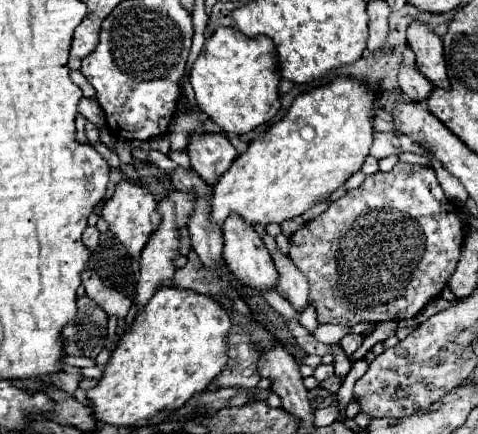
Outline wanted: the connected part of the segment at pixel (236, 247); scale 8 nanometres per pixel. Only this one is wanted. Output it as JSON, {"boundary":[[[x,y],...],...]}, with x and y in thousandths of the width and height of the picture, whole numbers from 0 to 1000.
{"boundary":[[[479,495],[475,509],[467,514],[467,546],[471,546],[467,592],[483,629],[521,666],[533,666],[542,675],[575,671],[579,666],[579,620],[571,611],[563,578],[550,565],[550,551],[533,537],[533,528],[521,514],[513,514],[500,495]]]}

